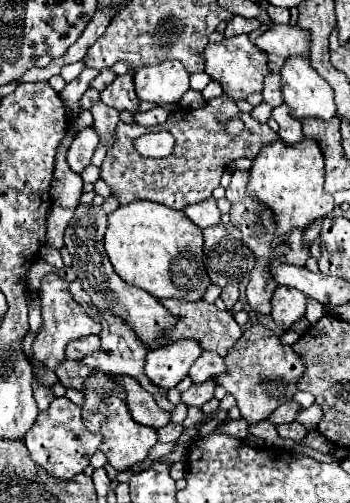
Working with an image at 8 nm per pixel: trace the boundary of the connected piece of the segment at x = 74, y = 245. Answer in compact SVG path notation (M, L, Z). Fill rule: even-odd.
M80 203L64 231L66 249L72 255L72 269L76 271L84 291L92 297L94 305L98 305L104 311L110 311L112 315L128 323L130 329L140 337L144 345L154 343L154 339L162 335L162 329L168 329L174 325L174 317L158 303L156 297L150 297L146 291L142 291L136 285L128 285L116 275L104 251L104 231L106 231L106 213L102 211L102 207L92 203Z

